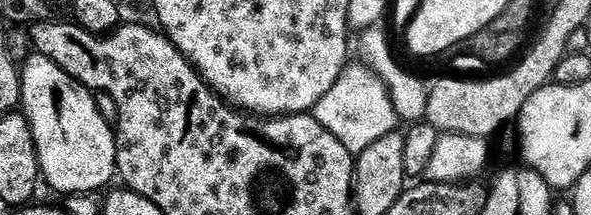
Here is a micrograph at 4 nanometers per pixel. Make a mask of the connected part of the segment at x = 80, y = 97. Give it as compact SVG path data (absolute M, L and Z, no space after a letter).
M37 53L30 55L31 59L21 66L21 81L19 96L21 99L21 113L30 121L35 156L39 160L39 174L55 190L60 190L64 196L87 196L99 190L117 174L115 152L117 138L113 133L113 126L103 119L99 106L95 103L96 95L82 82L76 82L53 60Z

